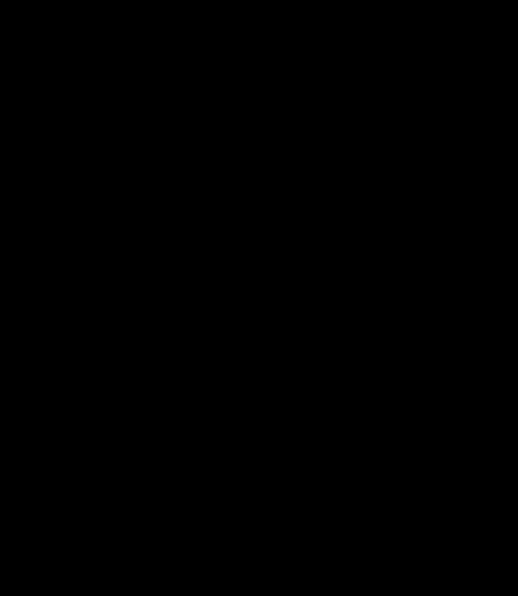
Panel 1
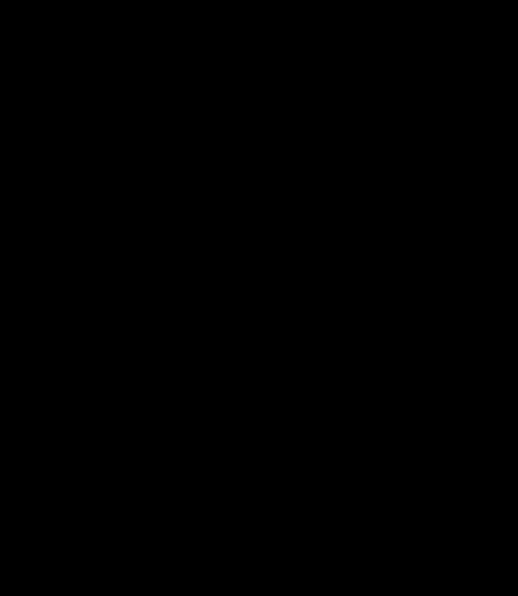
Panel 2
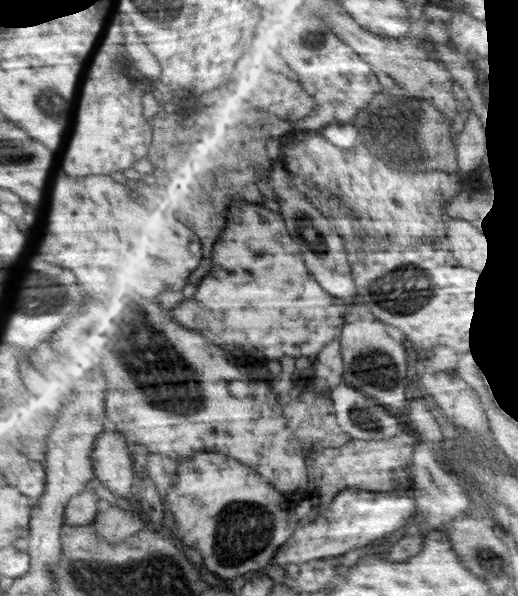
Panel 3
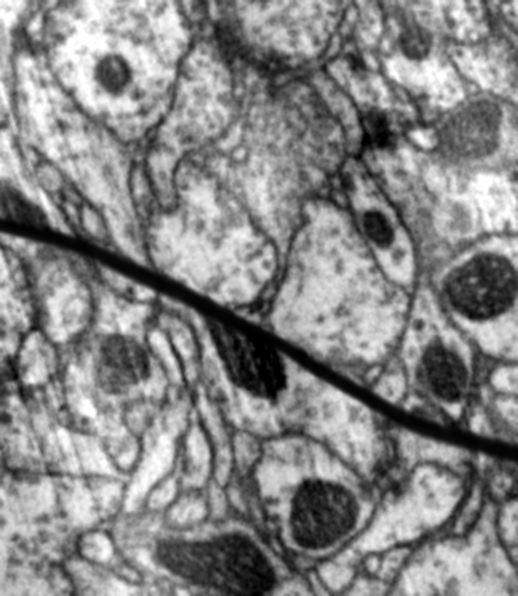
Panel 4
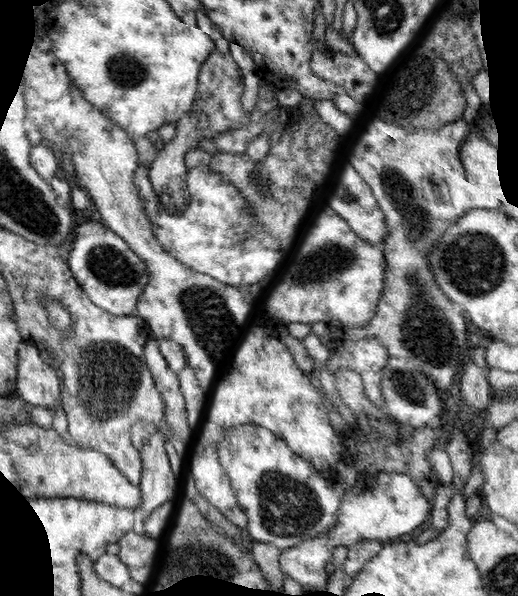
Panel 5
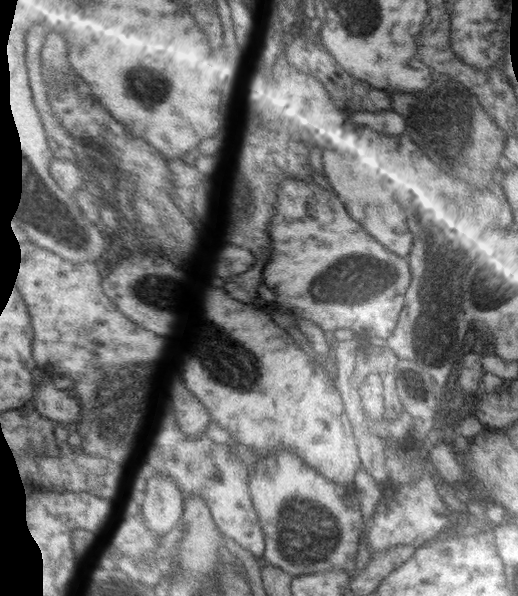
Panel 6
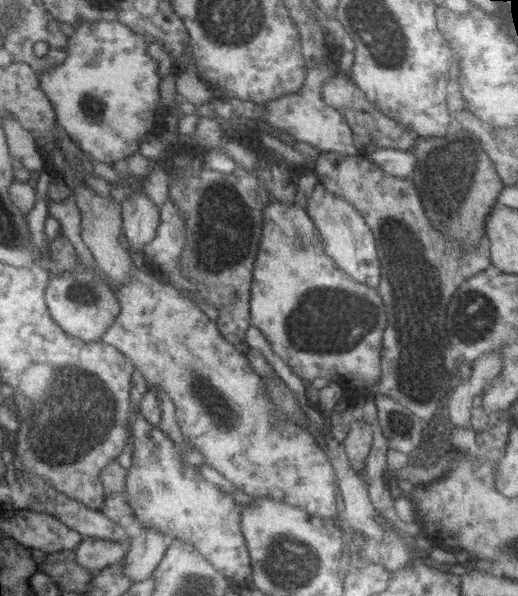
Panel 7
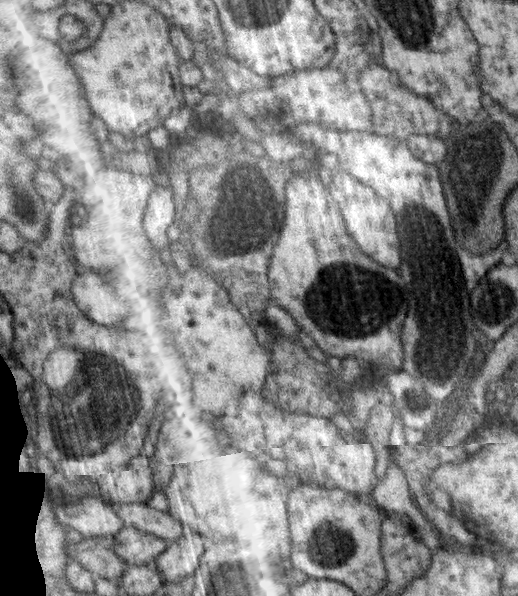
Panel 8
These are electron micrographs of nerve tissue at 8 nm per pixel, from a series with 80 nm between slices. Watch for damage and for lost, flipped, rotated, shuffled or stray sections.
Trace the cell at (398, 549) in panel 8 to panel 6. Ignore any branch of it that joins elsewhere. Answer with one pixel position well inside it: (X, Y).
(384, 561)

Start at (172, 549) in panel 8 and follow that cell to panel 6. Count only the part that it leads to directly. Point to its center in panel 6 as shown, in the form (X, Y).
(162, 513)

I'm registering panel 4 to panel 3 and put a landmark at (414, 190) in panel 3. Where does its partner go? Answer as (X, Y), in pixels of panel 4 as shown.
(492, 177)

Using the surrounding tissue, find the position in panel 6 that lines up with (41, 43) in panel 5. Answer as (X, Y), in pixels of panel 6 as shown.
(52, 49)

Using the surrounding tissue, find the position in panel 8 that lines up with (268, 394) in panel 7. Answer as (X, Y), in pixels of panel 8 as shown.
(288, 375)

